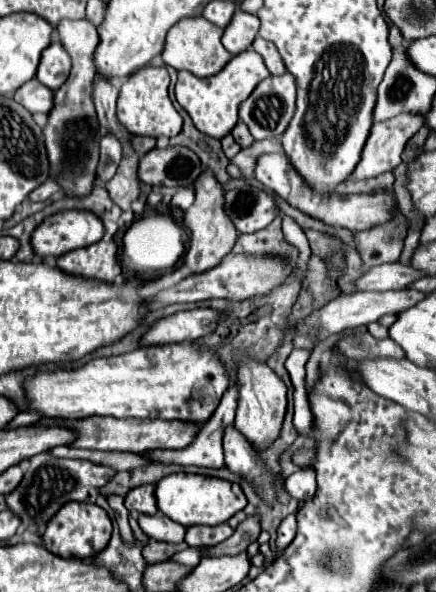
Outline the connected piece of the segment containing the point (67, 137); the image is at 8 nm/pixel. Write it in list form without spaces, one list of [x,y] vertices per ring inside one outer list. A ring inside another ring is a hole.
[[[63,19],[57,25],[59,41],[71,57],[71,75],[67,83],[59,91],[55,91],[55,105],[49,113],[49,121],[43,129],[47,155],[51,161],[51,177],[55,177],[63,191],[71,197],[83,197],[93,189],[95,181],[95,167],[99,161],[99,125],[97,115],[91,99],[93,79],[95,79],[95,65],[93,65],[93,51],[99,43],[97,29],[87,23],[87,19],[71,21]]]

